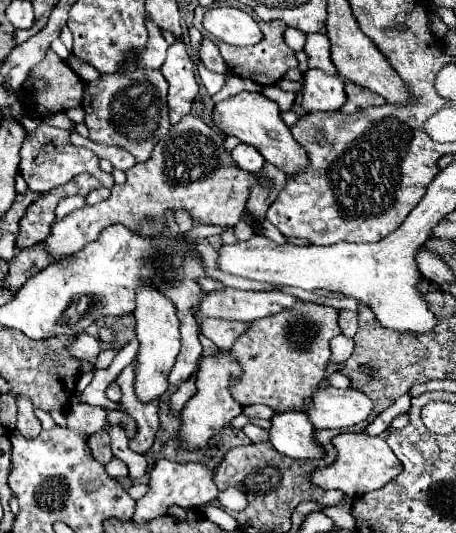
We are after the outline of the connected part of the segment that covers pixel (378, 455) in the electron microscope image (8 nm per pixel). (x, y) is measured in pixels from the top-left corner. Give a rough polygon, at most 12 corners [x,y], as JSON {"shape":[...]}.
{"shape":[[398,416],[378,436],[338,434],[338,458],[312,484],[348,498],[386,486],[402,472],[386,438]]}

